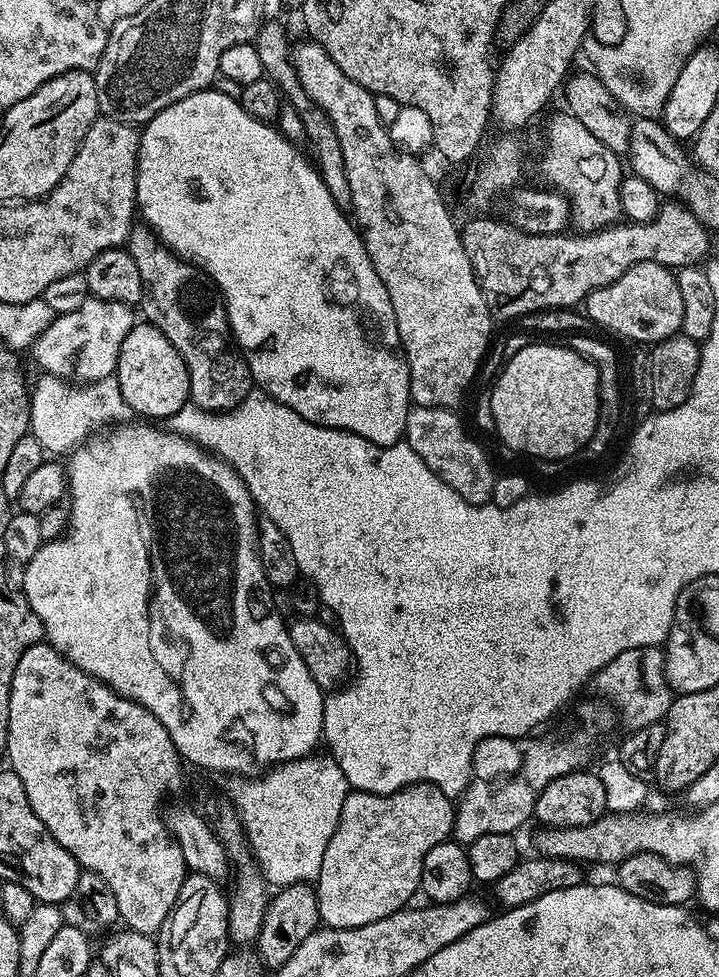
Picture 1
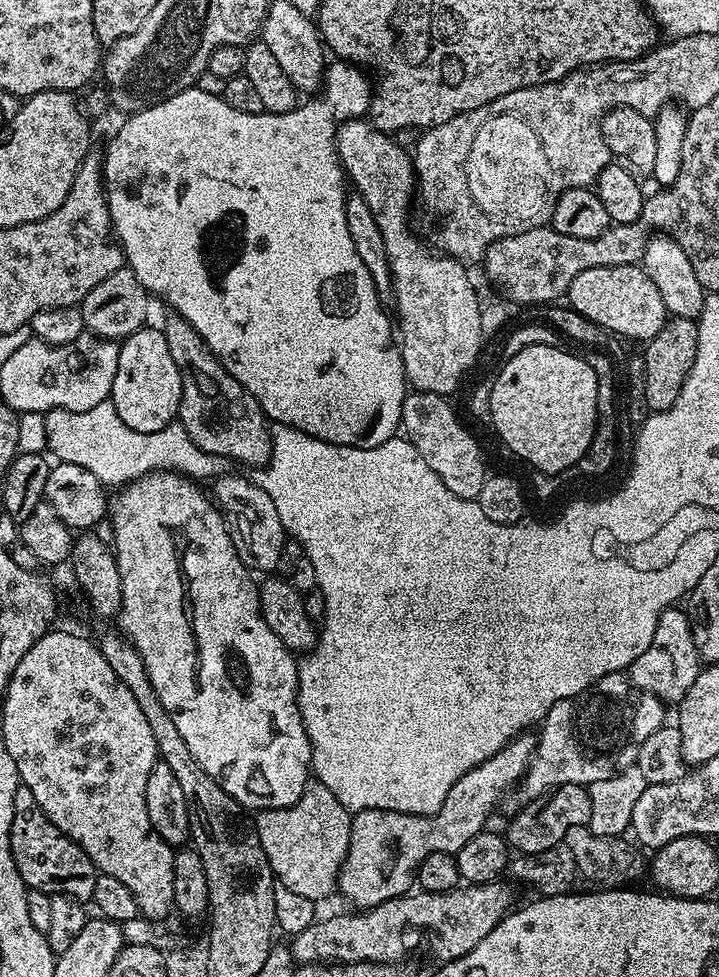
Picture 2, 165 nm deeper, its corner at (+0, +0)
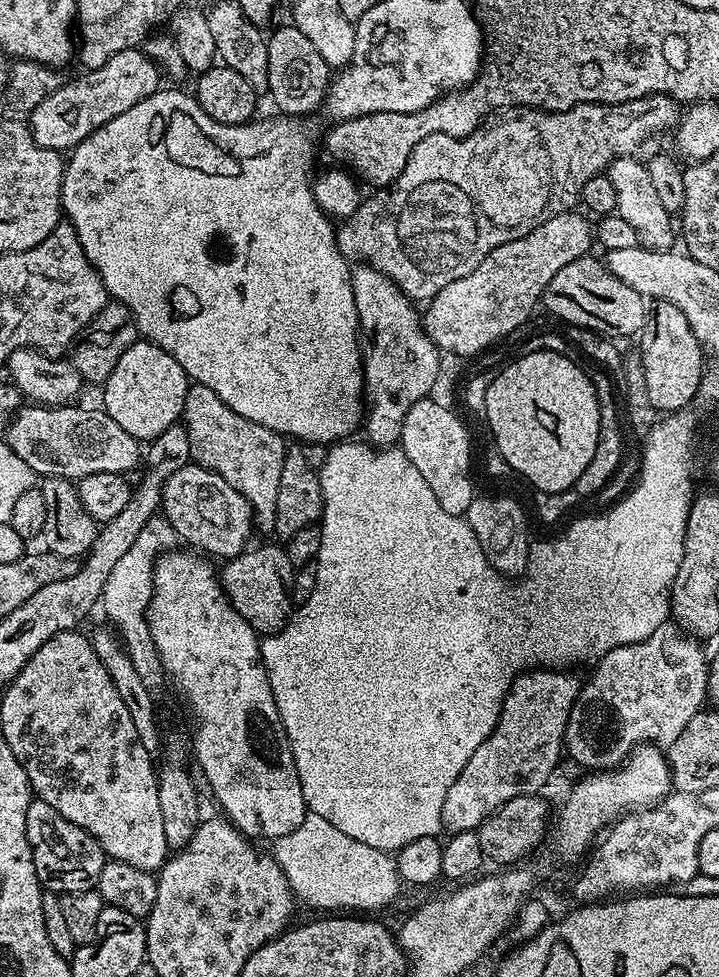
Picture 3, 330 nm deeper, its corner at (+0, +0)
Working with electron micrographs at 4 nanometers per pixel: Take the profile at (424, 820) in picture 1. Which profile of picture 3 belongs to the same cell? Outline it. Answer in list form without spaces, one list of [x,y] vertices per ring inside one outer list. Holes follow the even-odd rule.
[[[529,670],[520,673],[510,686],[508,697],[500,711],[496,728],[474,750],[470,762],[462,766],[462,774],[454,778],[454,786],[450,786],[450,794],[446,794],[446,802],[442,806],[442,822],[449,833],[474,832],[484,820],[496,812],[515,796],[535,796],[540,787],[552,776],[564,748],[564,731],[570,718],[570,710],[578,698],[582,687],[581,681],[572,677],[568,670]]]

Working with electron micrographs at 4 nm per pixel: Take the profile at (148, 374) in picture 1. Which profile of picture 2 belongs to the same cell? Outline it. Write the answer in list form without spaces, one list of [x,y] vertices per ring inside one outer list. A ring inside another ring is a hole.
[[[145,326],[134,334],[125,336],[120,344],[118,354],[118,374],[114,374],[111,402],[114,410],[118,410],[118,418],[130,426],[130,430],[153,432],[162,430],[167,424],[177,419],[182,398],[182,378],[178,374],[178,366],[174,366],[174,358],[170,354],[170,346],[166,346],[166,338],[159,327]]]

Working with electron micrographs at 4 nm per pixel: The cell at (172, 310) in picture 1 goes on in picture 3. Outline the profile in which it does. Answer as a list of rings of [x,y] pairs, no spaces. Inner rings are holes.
[[[189,383],[184,399],[182,431],[186,437],[186,452],[195,463],[221,475],[238,490],[252,507],[255,527],[266,534],[274,533],[274,518],[278,506],[278,490],[282,482],[282,466],[286,451],[285,437],[272,432],[258,422],[234,414],[210,386]]]

